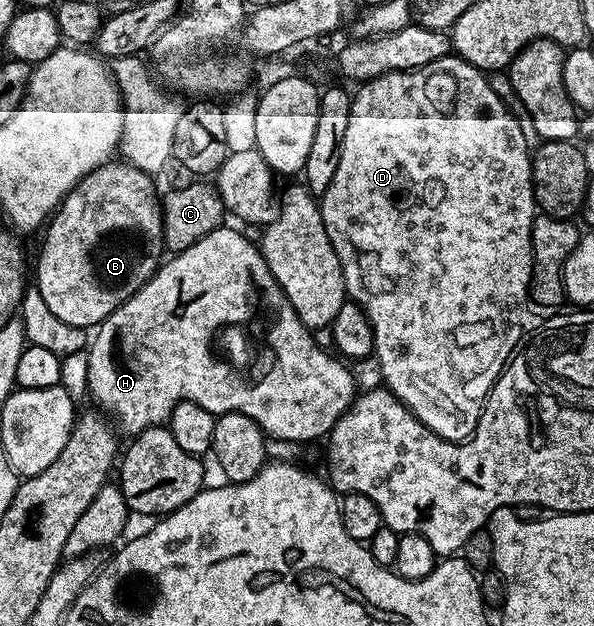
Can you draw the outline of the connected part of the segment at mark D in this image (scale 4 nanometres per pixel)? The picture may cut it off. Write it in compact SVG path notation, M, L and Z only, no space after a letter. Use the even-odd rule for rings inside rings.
M454 54L411 72L386 72L384 76L366 81L360 88L363 89L359 93L356 91L351 101L349 126L345 129L345 142L341 142L341 163L337 166L337 174L333 174L333 182L329 182L329 190L325 190L321 197L322 224L341 262L343 286L348 297L362 305L363 312L371 323L373 360L379 363L382 383L426 428L433 430L442 440L462 442L474 436L484 400L508 360L524 343L525 337L540 327L540 313L529 299L531 224L537 215L531 185L532 153L525 146L517 118L490 89L486 75ZM467 176L475 176L471 184L467 184Z

